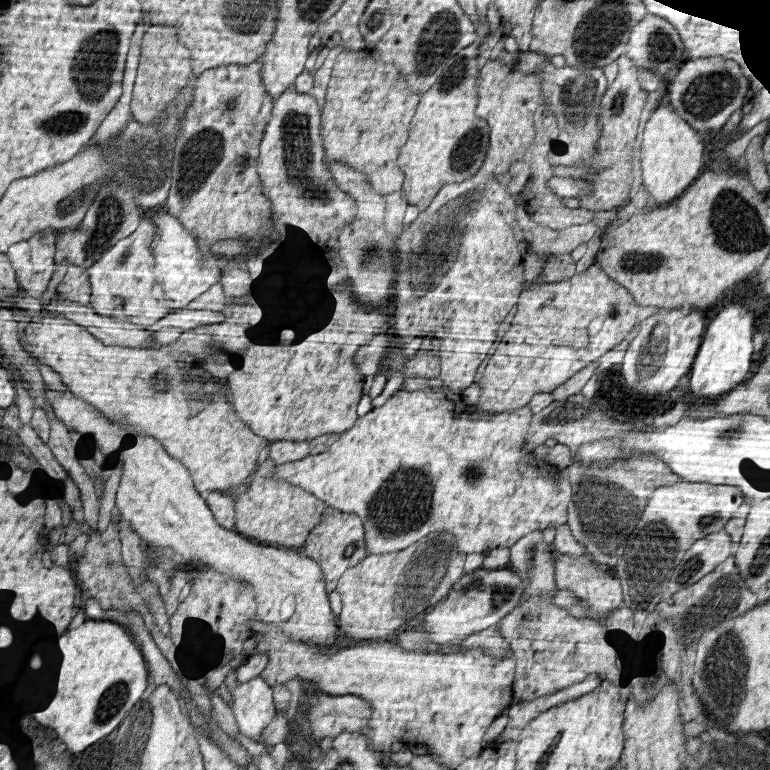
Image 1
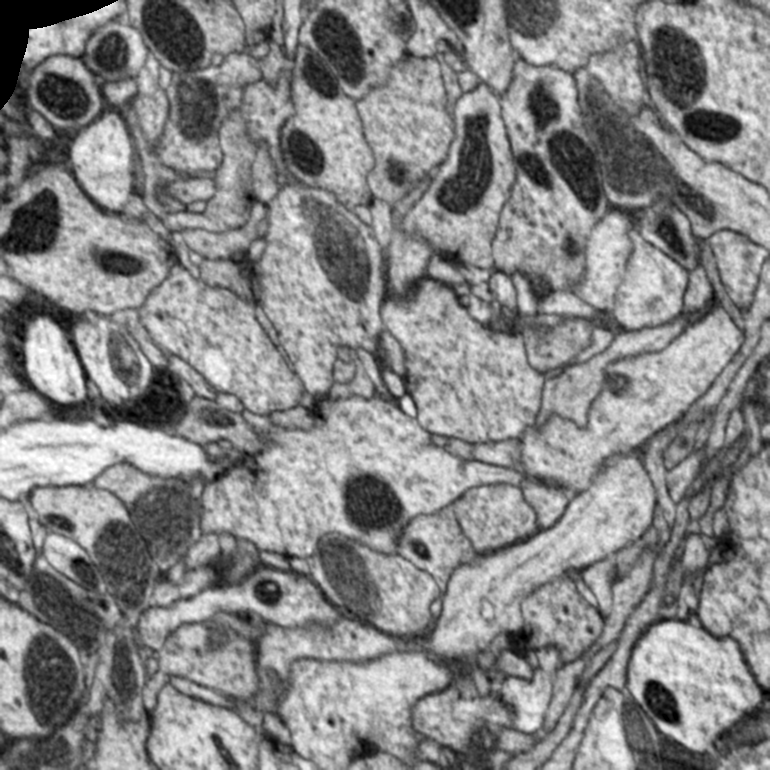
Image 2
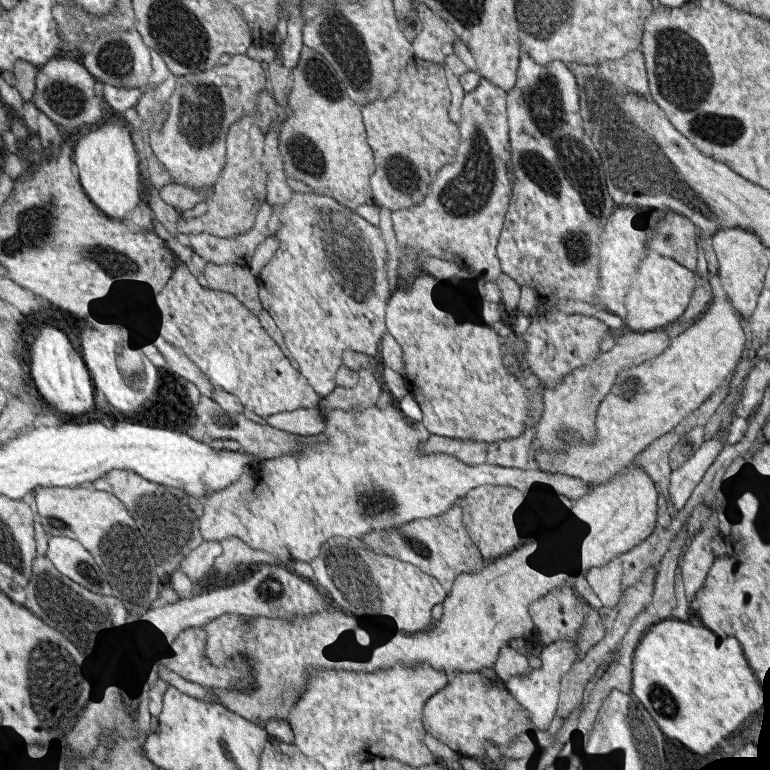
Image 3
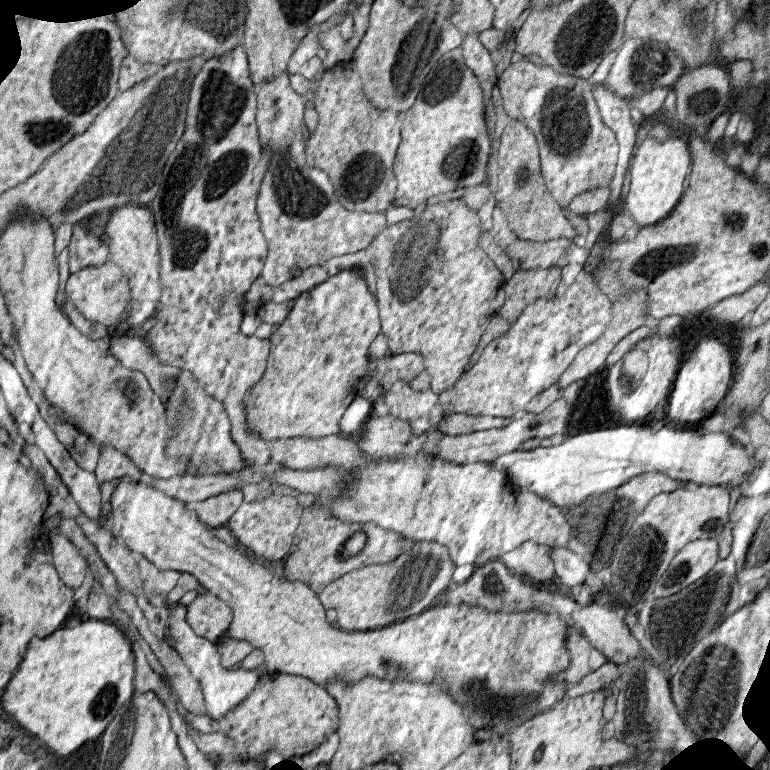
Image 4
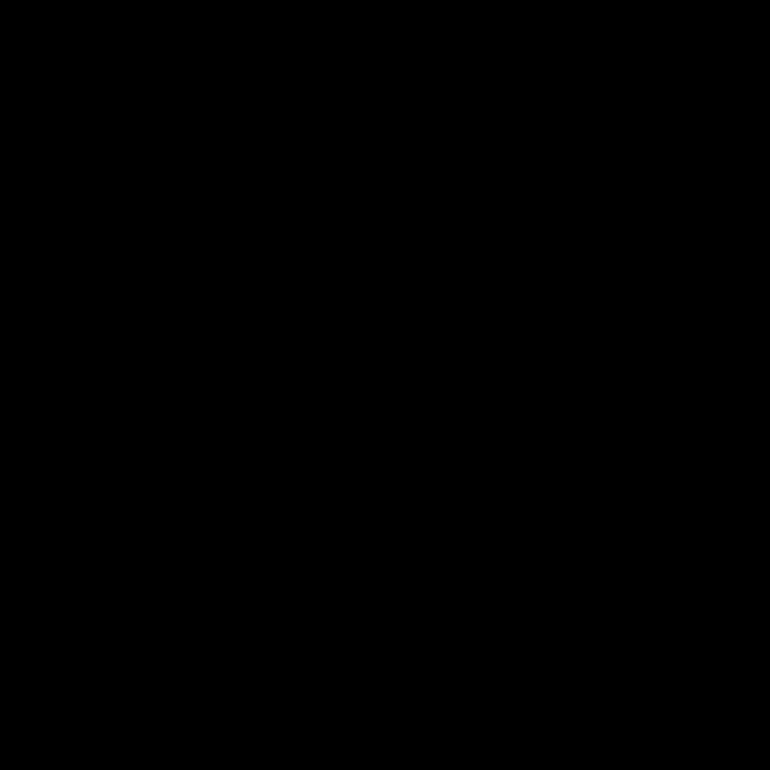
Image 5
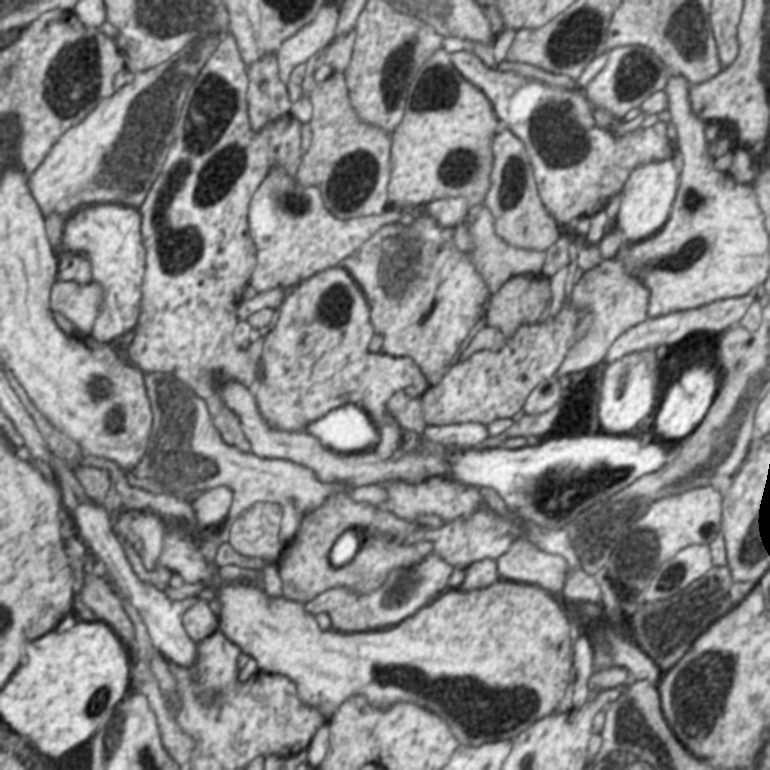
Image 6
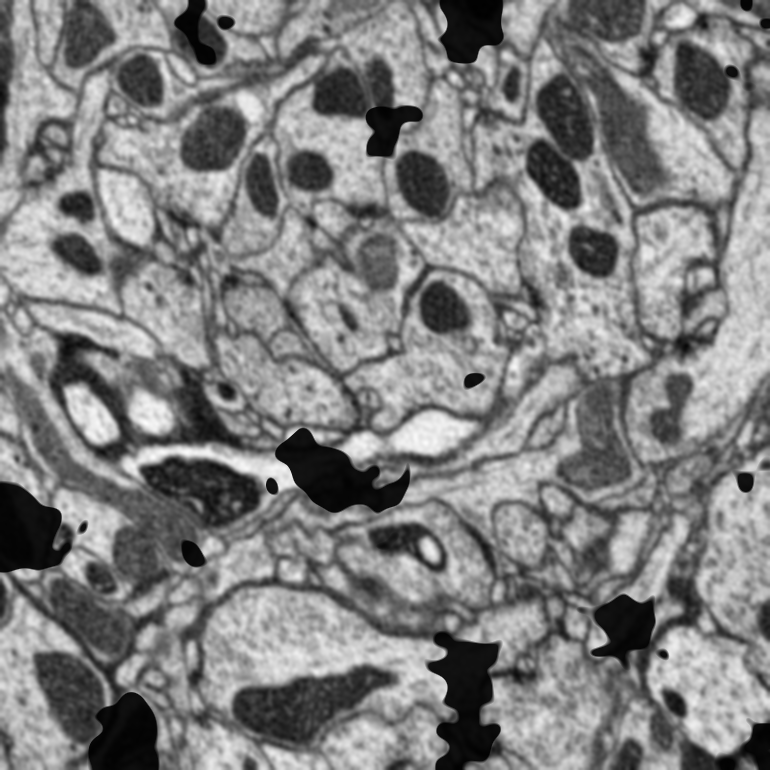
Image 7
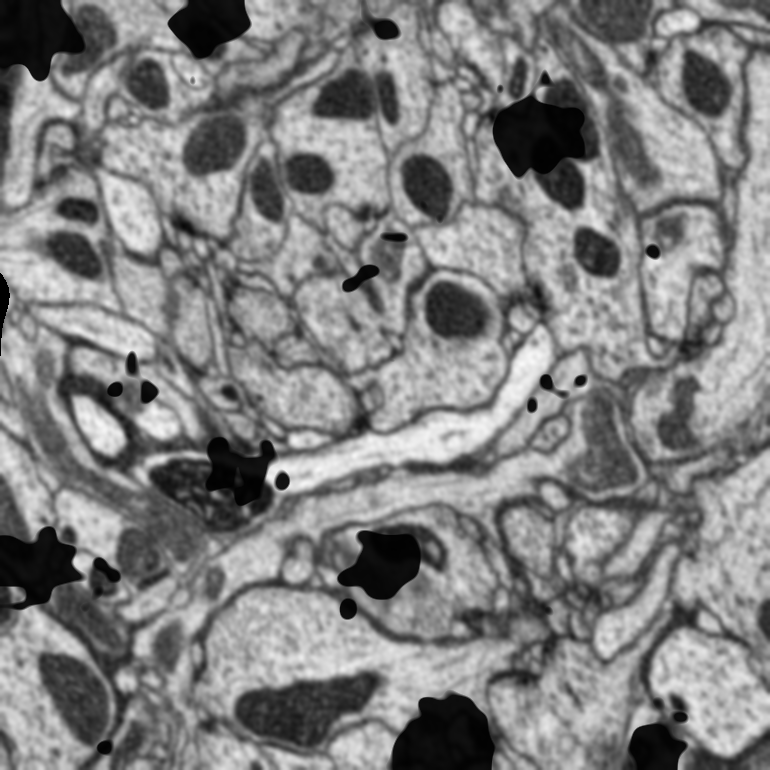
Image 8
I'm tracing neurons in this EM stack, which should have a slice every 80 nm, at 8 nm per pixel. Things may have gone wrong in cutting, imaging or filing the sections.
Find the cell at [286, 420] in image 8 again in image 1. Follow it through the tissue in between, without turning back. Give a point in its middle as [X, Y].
[556, 328]

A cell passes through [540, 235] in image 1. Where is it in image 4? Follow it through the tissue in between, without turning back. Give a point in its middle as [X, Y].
[530, 255]

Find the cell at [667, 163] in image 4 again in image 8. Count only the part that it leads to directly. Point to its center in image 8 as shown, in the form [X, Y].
[136, 220]

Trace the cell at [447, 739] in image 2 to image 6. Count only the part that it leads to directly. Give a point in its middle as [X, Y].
[233, 721]

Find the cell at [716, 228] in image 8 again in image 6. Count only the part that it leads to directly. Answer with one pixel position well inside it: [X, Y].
[109, 236]

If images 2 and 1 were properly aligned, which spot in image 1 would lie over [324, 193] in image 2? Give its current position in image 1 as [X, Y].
[445, 193]

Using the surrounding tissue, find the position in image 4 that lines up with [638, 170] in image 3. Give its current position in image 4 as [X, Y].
[131, 170]

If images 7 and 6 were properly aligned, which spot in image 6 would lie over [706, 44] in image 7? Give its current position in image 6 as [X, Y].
[63, 44]

